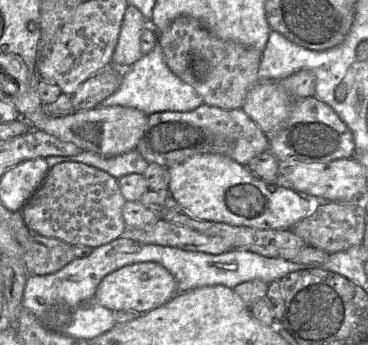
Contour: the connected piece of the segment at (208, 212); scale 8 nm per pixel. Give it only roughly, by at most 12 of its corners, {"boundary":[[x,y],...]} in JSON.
{"boundary":[[224,155],[168,170],[201,220],[290,230],[312,211],[294,189]]}

